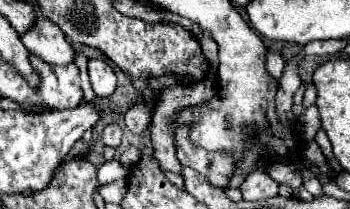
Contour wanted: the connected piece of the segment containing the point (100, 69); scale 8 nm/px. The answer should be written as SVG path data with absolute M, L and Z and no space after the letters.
M90 60L88 74L90 74L90 84L100 98L108 98L116 90L116 76L114 76L110 64L106 64L102 60Z

